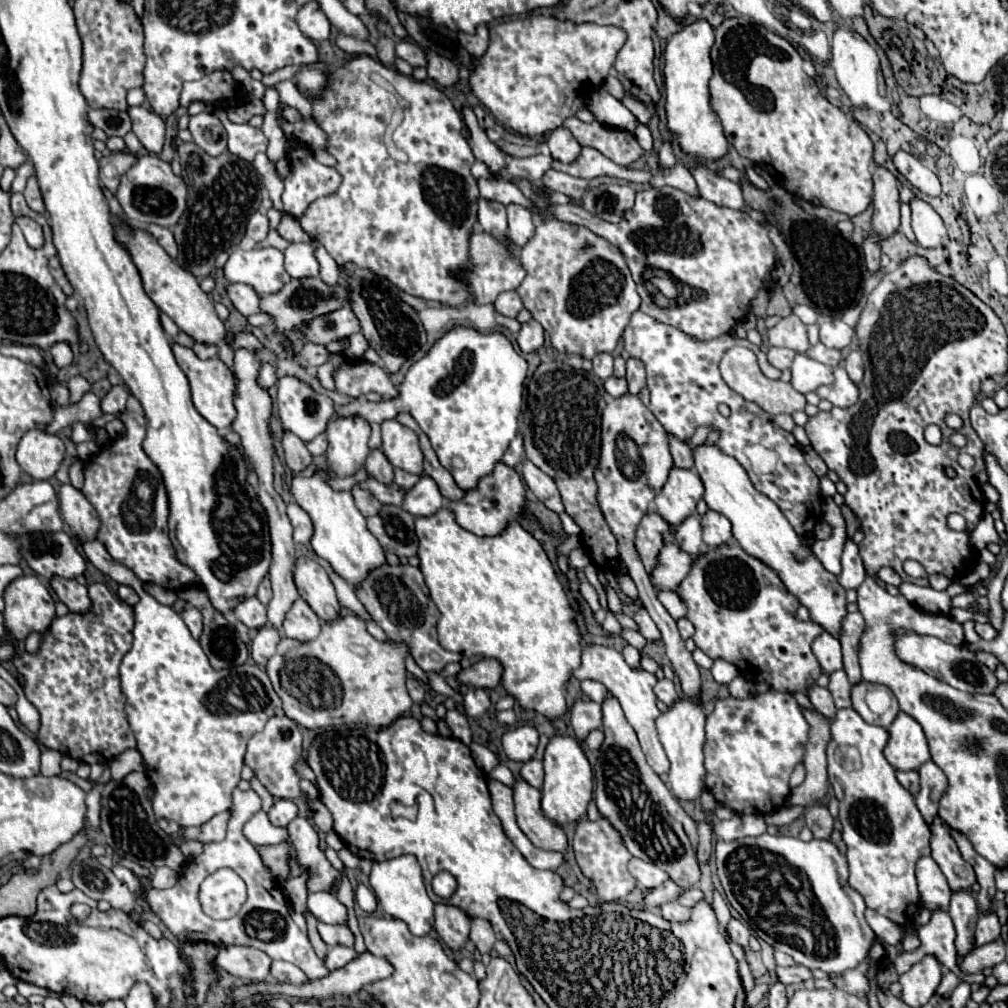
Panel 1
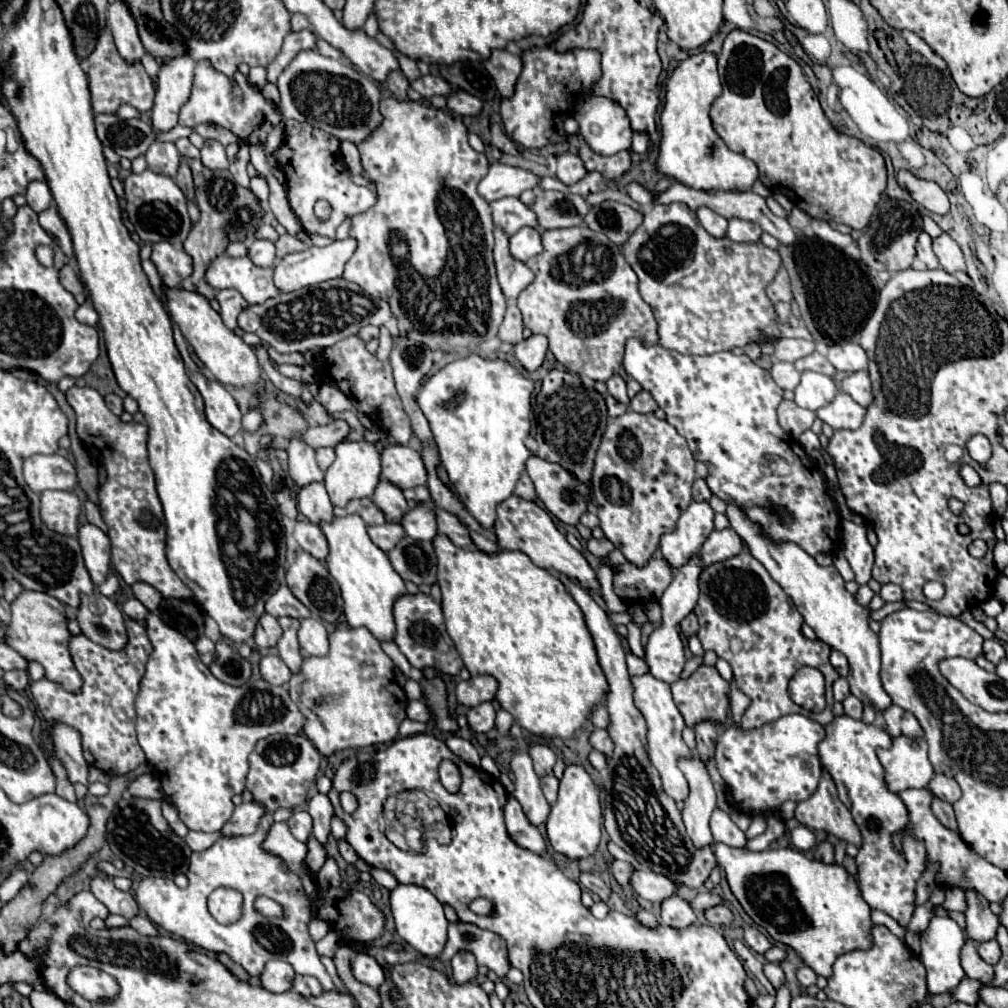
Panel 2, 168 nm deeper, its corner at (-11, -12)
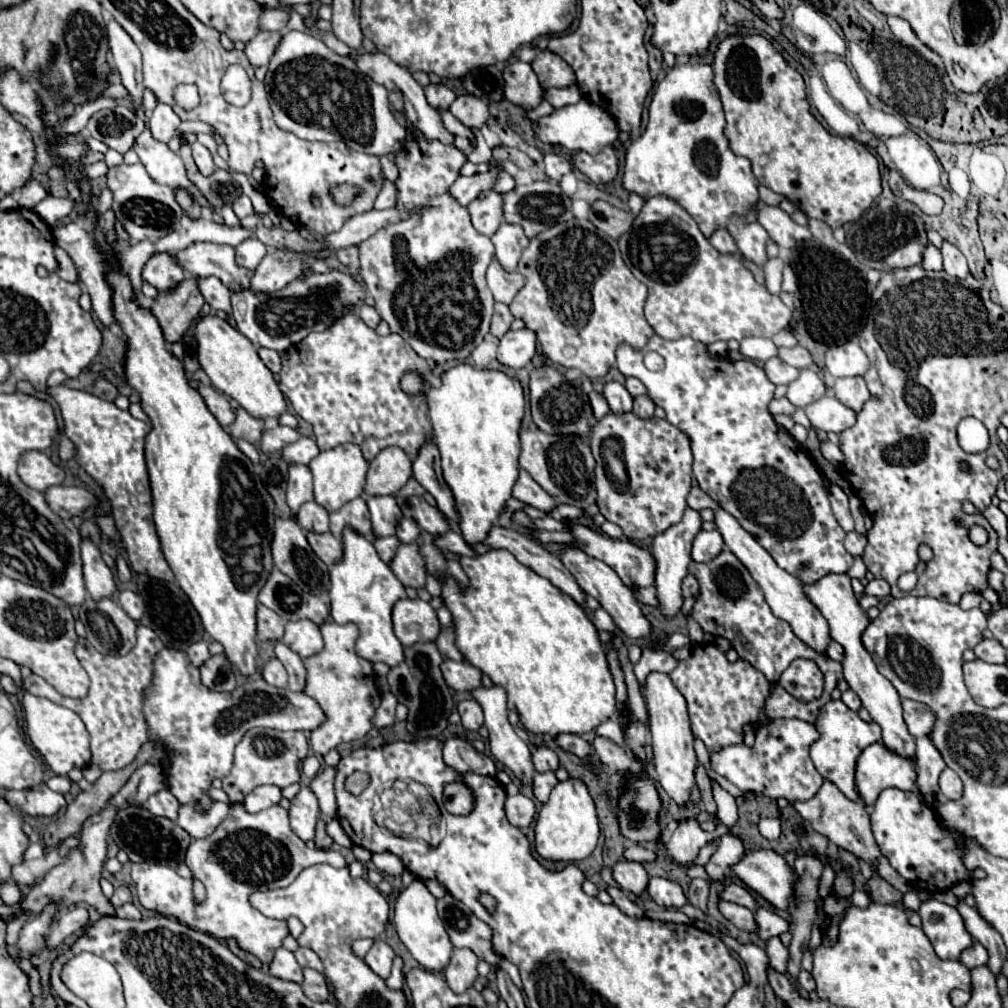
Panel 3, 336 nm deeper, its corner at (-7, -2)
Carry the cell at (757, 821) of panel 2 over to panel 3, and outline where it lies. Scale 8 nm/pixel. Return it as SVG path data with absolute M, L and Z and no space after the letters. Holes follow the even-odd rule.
M695 820L681 822L679 828L671 834L671 838L665 840L665 850L667 850L667 860L691 868L697 860L699 850L721 836L730 833L731 828L723 825L719 826L714 832L705 832L699 828Z

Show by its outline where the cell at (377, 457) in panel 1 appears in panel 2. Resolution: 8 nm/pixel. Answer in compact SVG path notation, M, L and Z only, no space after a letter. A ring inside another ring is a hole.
M381 480L379 486L375 488L373 502L377 502L377 506L381 506L387 520L395 520L395 522L399 522L401 516L409 510L401 488L397 488L395 484L391 484L387 480Z

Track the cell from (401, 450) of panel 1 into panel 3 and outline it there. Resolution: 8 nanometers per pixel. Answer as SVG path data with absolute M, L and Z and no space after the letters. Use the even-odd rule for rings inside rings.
M391 446L383 448L371 462L365 480L365 494L367 496L389 496L397 494L399 488L413 476L411 460L401 452L401 448Z

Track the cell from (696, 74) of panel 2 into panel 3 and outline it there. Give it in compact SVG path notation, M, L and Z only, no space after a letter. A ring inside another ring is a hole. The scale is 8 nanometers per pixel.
M679 64L665 74L665 78L657 84L651 104L649 104L649 122L639 140L631 142L625 150L623 162L623 188L631 194L639 194L649 200L653 196L667 196L675 200L687 214L697 222L699 230L705 238L709 238L715 230L727 230L727 222L733 214L747 216L757 202L757 178L751 172L751 162L733 154L729 148L729 140L725 136L725 116L719 92L713 84L713 68L709 64Z

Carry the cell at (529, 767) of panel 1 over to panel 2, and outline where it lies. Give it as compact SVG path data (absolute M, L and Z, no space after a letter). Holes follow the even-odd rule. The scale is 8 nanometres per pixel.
M547 774L541 778L541 788L543 788L543 794L549 804L553 804L557 800L557 786L559 786L559 780L553 774Z

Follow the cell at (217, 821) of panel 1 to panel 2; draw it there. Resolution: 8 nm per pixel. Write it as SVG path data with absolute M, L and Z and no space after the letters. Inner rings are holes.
M243 802L235 808L229 822L221 828L221 834L227 838L229 836L249 836L255 832L257 822L259 822L261 814L265 814L265 812L267 812L265 808L259 808L253 802L247 802L247 804Z

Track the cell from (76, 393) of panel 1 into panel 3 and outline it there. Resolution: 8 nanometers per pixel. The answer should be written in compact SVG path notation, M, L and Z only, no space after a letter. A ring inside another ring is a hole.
M49 386L47 394L59 404L65 420L65 436L75 446L75 460L81 468L95 478L103 488L113 506L113 518L121 534L119 546L127 552L129 564L135 572L145 572L153 578L175 580L159 544L155 532L153 508L151 508L151 488L145 466L145 436L151 432L149 422L133 418L127 410L119 410L113 402L105 402L89 392L71 390L67 386Z

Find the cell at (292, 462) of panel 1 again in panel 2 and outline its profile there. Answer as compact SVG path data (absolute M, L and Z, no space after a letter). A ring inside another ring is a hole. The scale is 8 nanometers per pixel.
M311 482L299 490L299 510L315 524L333 518L333 504L323 482Z

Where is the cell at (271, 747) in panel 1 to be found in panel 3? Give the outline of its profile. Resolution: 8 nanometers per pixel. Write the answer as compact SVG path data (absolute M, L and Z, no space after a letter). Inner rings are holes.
M251 728L235 748L233 768L223 778L223 792L229 796L231 804L241 804L243 798L261 784L277 784L285 788L299 782L301 762L307 758L309 742L303 732L281 732L269 728Z

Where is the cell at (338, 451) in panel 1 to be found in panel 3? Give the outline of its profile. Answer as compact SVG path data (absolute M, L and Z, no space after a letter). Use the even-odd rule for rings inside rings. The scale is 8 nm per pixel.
M341 444L333 450L319 452L311 462L309 468L313 472L313 490L315 490L315 502L323 506L327 512L339 510L343 504L351 502L353 498L363 494L365 486L365 472L367 472L367 460L361 456L361 450L355 444Z

